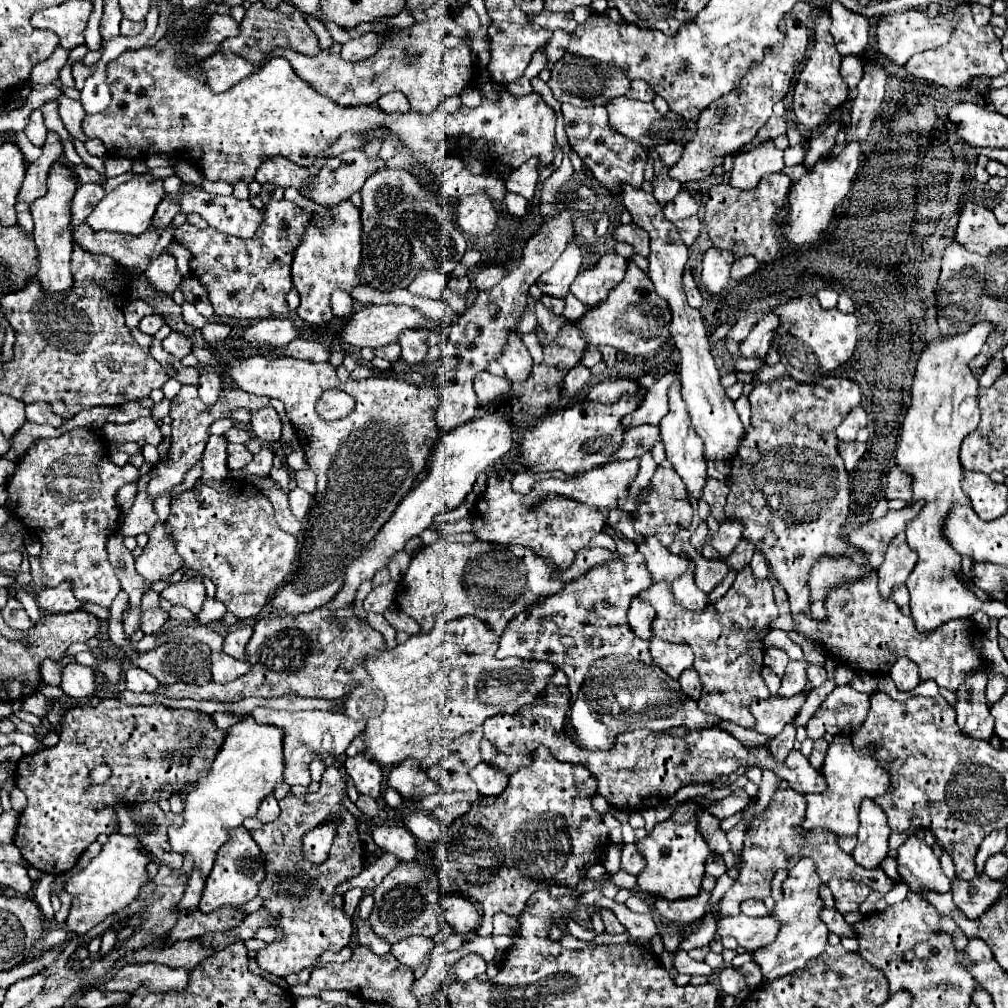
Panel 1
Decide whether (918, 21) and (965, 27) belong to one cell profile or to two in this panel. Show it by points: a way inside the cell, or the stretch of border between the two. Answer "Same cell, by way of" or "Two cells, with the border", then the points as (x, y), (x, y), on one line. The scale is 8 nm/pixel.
Two cells, with the border (905, 66), (905, 63), (914, 54), (940, 47), (950, 39), (952, 33), (951, 24), (955, 21), (955, 16), (961, 4)

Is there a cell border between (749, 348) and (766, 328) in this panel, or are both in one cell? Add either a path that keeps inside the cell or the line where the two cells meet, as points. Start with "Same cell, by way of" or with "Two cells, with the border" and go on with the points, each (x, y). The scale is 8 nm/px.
Same cell, by way of (756, 338)

